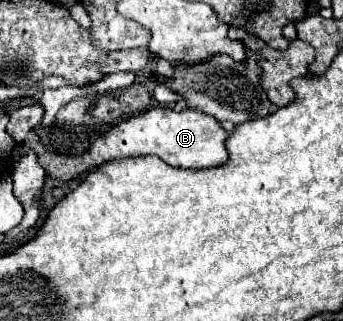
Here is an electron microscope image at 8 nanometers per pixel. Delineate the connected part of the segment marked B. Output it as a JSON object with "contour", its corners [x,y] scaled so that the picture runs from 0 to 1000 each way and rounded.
{"contour":[[[452,333],[452,340],[434,340],[434,346],[423,346],[411,358],[376,364],[370,377],[341,383],[335,396],[324,396],[300,427],[289,427],[230,489],[195,489],[195,483],[172,483],[172,477],[137,470],[120,452],[114,421],[102,408],[90,408],[73,427],[73,439],[61,452],[67,458],[61,483],[102,477],[114,514],[131,526],[131,545],[143,558],[160,558],[160,564],[213,564],[213,558],[248,545],[254,533],[265,533],[271,520],[300,514],[306,502],[353,495],[353,489],[399,489],[399,483],[458,483],[487,514],[528,520],[528,526],[633,520],[633,514],[644,514],[644,508],[662,502],[656,433],[662,433],[662,414],[638,389],[638,377],[627,377],[609,358],[598,358],[592,346],[534,340],[534,346],[516,352],[516,346],[493,340],[493,333]]]}

